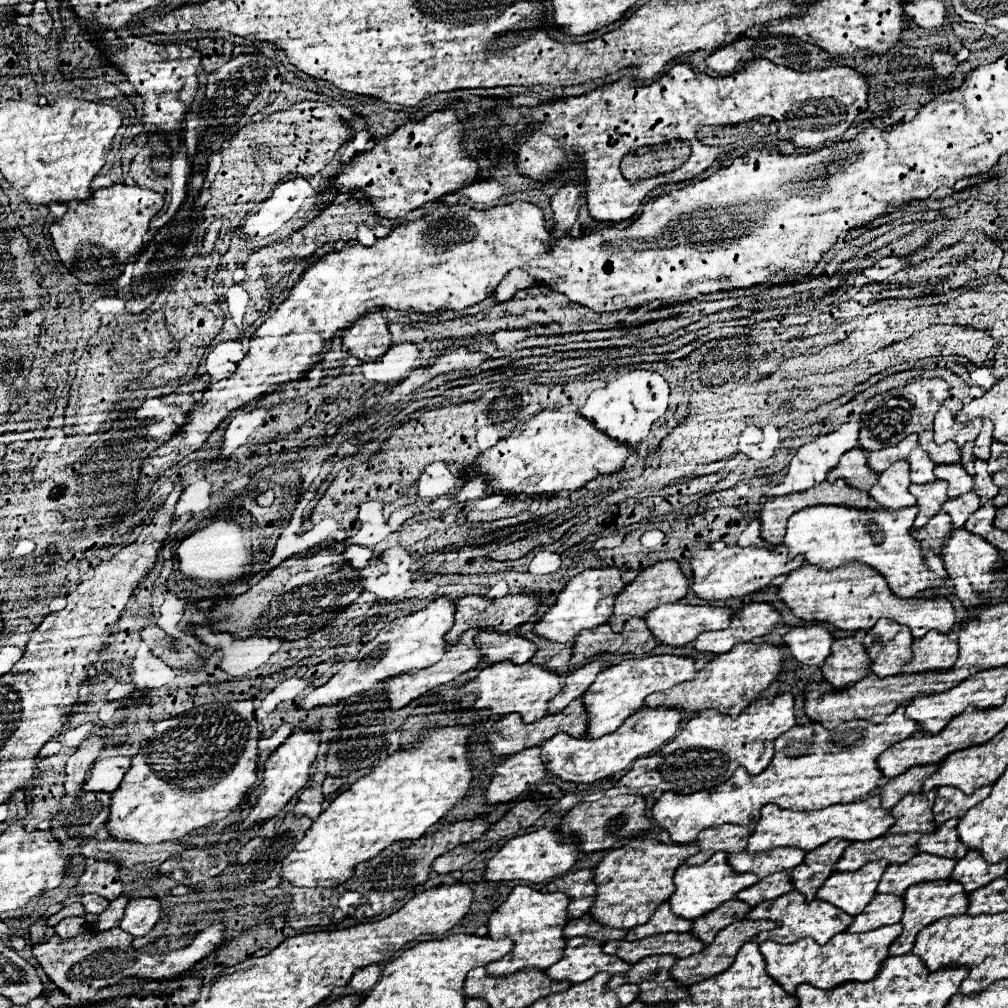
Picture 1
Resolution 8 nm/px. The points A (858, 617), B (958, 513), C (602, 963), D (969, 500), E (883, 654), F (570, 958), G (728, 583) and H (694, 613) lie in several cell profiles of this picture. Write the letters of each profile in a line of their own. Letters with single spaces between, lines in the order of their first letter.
A
B D
C F
E
G
H

